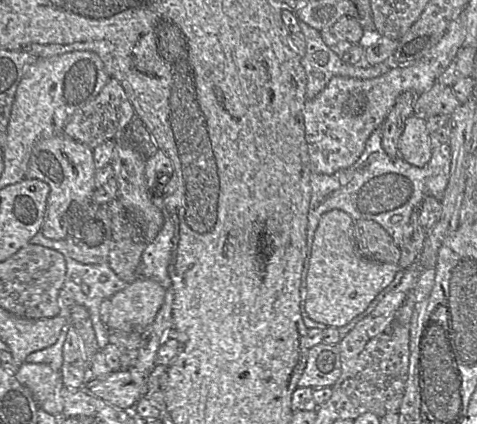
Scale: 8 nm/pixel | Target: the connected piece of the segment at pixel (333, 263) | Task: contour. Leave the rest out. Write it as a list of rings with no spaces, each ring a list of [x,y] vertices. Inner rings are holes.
[[[339,209],[330,210],[324,213],[319,219],[319,223],[313,237],[310,258],[309,258],[308,272],[306,275],[307,297],[305,302],[305,311],[313,321],[324,324],[328,327],[333,327],[333,328],[343,327],[346,324],[348,324],[353,318],[364,312],[366,308],[369,306],[369,304],[374,300],[374,298],[393,281],[396,273],[398,271],[401,271],[401,268],[399,267],[398,264],[380,263],[362,257],[357,251],[355,246],[354,237],[353,237],[353,223],[354,220],[344,211]]]

